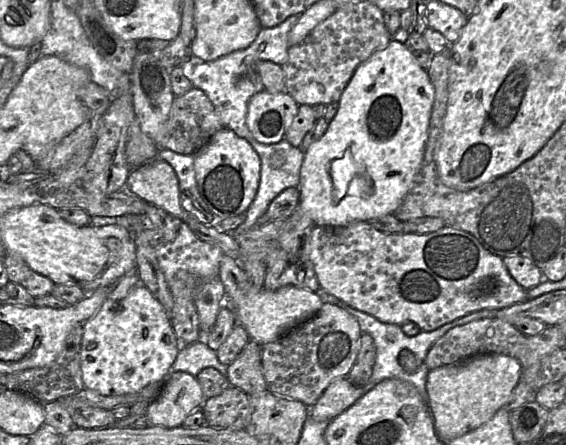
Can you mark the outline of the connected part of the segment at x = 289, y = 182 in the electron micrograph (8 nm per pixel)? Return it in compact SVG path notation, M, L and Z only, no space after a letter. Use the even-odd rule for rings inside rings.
M253 136L251 138L253 140L250 141L250 145L257 152L261 160L259 188L252 204L245 212L245 221L233 232L226 233L230 235L243 235L247 233L256 225L258 218L265 214L269 204L277 195L287 188L299 187L300 170L304 158L304 153L301 149L292 146L285 138L278 143L268 145L258 142Z

